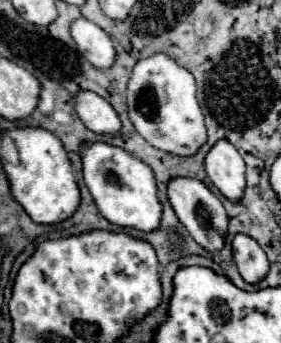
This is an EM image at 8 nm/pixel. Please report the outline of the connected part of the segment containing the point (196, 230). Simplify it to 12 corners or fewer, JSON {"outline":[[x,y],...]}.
{"outline":[[173,178],[177,218],[207,252],[225,246],[227,214],[195,178]]}

